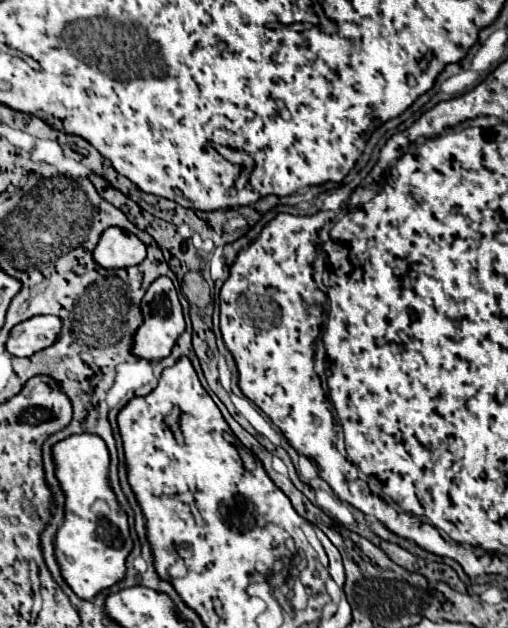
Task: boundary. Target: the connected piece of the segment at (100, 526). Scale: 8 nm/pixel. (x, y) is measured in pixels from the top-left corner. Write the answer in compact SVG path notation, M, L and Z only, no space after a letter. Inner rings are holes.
M81 433L81 435L71 435L65 441L59 441L53 447L53 457L55 457L55 467L57 467L57 479L67 495L67 505L65 505L65 523L59 527L57 537L55 537L55 555L61 567L61 575L67 581L67 585L75 591L77 597L91 601L95 599L101 591L113 587L121 579L125 579L125 561L127 555L133 551L133 539L129 533L129 523L127 523L127 513L119 505L111 485L109 485L109 451L107 445L101 437L91 435L91 433ZM97 501L103 501L107 505L107 511L103 513L103 519L99 521L99 511L95 509Z

